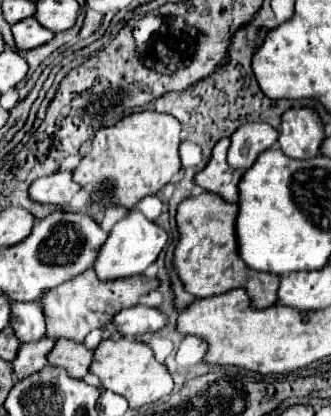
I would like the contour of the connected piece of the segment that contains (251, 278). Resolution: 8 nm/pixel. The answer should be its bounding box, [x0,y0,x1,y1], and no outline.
[173,193,279,309]

